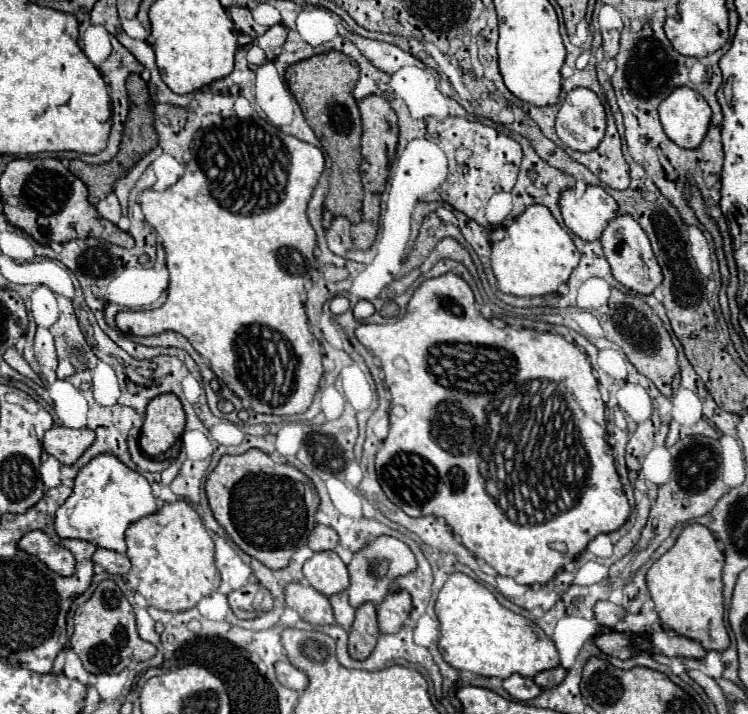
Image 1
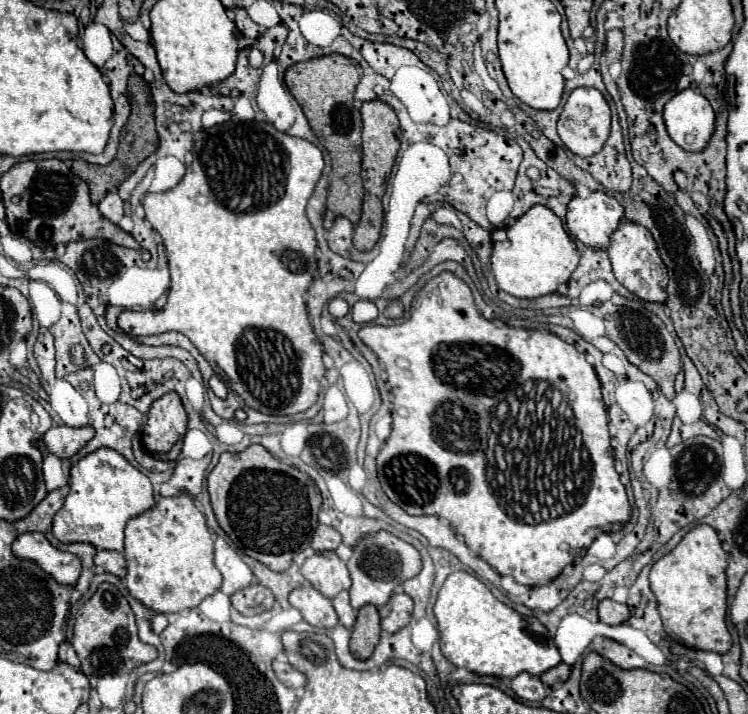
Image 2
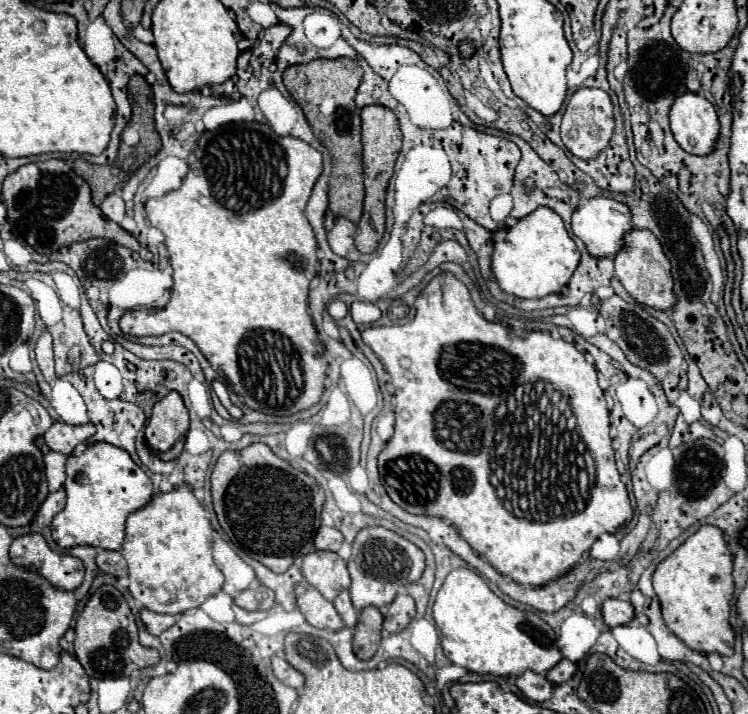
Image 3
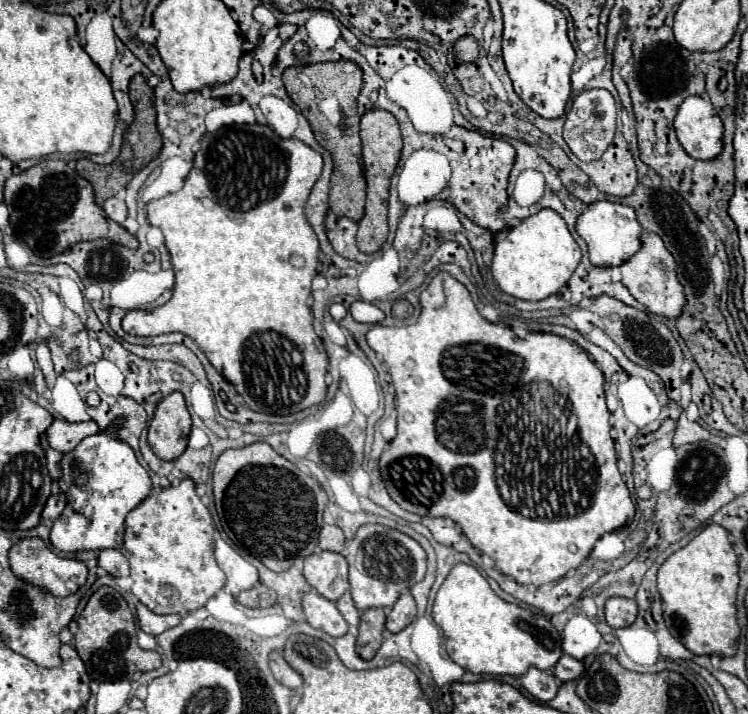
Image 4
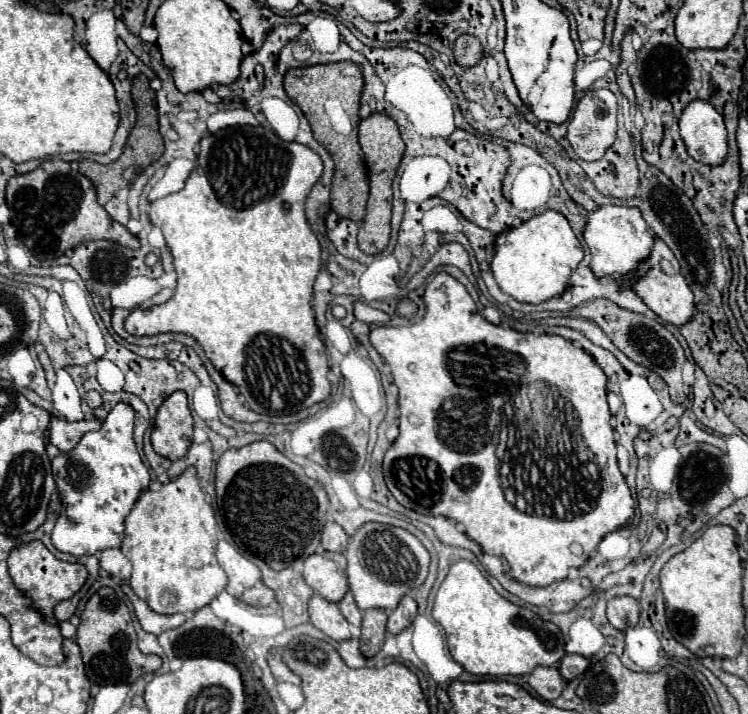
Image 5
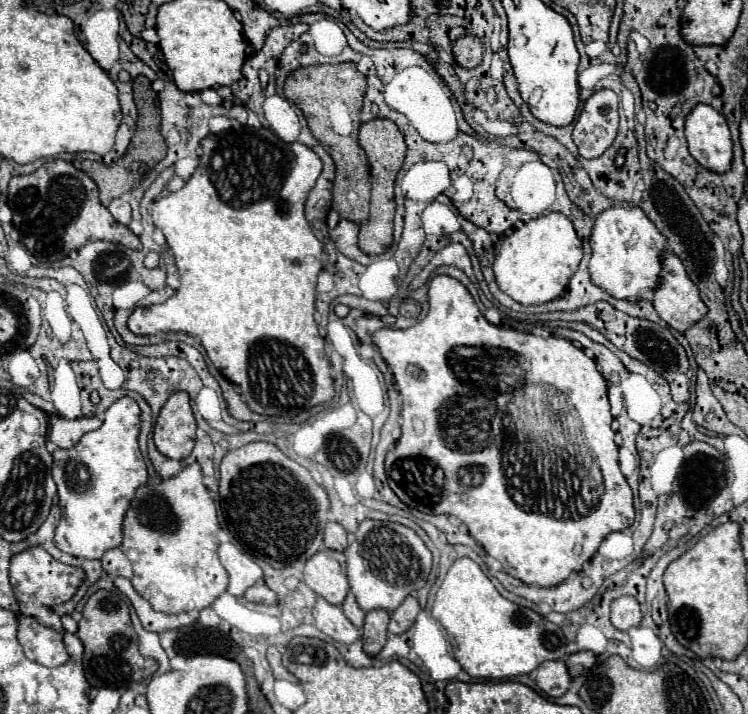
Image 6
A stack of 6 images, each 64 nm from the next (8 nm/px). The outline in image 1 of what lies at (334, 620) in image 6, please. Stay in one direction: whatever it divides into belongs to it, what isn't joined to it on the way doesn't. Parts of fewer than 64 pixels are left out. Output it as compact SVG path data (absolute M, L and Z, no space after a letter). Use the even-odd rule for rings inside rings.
M300 582L288 584L284 590L284 600L288 608L296 610L302 616L302 620L310 624L320 624L320 626L334 624L328 598L316 592L310 584L300 584Z

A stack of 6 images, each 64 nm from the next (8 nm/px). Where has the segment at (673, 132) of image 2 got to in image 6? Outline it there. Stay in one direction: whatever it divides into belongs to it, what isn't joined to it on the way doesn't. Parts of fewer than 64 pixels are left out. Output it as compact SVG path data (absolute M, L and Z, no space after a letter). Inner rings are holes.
M696 104L684 120L690 154L708 170L724 172L732 160L732 140L726 118L708 104Z

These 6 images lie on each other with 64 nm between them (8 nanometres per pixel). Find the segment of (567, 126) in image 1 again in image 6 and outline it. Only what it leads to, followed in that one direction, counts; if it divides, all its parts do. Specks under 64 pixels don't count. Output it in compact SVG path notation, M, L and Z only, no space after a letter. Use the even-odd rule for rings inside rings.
M596 90L582 106L572 140L582 158L598 158L610 148L618 132L618 96L612 90Z

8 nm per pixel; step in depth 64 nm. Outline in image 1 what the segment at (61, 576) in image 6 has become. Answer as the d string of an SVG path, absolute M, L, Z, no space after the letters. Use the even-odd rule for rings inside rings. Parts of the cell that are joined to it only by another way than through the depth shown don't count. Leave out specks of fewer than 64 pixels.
M28 532L20 540L20 548L28 550L28 554L38 556L50 570L56 570L58 574L72 574L74 572L74 556L60 544L54 544L44 532Z

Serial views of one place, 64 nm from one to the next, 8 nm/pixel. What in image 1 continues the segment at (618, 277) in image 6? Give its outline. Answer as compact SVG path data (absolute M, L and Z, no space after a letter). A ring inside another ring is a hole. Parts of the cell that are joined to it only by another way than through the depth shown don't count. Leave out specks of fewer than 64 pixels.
M586 186L584 194L578 194L576 188L568 188L560 194L560 212L562 212L562 220L564 224L582 240L598 240L604 226L616 216L618 212L618 204L614 202L614 198L610 194L606 194L606 190L602 186Z

